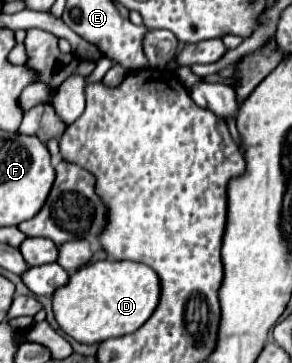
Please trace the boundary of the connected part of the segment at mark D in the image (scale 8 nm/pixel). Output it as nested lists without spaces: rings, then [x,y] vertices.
[[[98,260],[76,270],[66,286],[52,294],[54,316],[60,328],[82,344],[136,332],[156,310],[160,300],[160,280],[152,268],[132,260]]]

